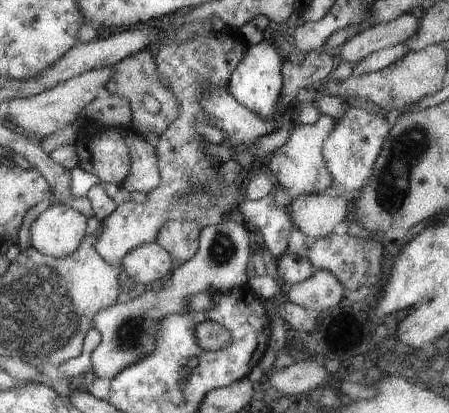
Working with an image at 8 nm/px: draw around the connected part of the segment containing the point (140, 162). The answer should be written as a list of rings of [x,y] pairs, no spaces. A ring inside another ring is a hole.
[[[120,127],[114,128],[121,134],[128,147],[130,166],[121,186],[128,192],[150,192],[159,182],[157,158],[150,144],[142,136]]]

